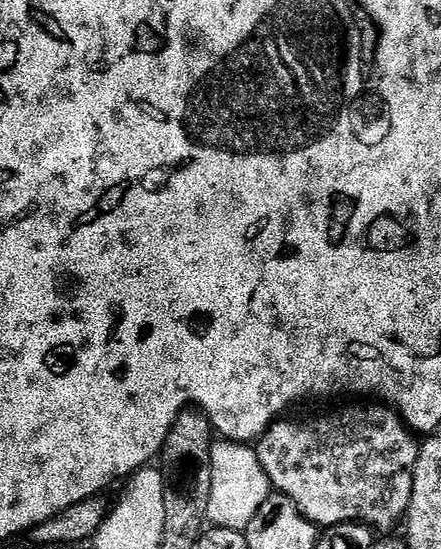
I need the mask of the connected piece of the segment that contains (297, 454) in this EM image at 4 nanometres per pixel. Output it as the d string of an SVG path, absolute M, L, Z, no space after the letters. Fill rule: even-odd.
M373 405L377 406L345 406L314 418L282 416L270 424L255 443L257 459L269 477L270 487L295 500L299 509L318 527L340 522L366 522L378 531L389 530L409 513L413 465L417 463L421 447L414 431L405 425L392 406Z

